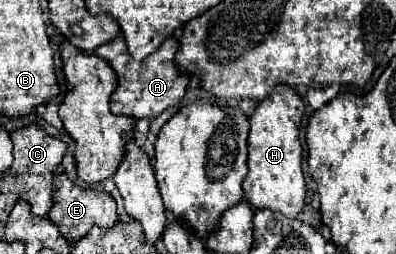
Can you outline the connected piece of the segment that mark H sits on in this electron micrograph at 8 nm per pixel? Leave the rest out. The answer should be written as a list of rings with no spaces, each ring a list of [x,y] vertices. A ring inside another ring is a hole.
[[[288,85],[272,89],[268,99],[260,101],[250,117],[248,137],[248,175],[242,183],[244,193],[254,209],[272,209],[288,219],[294,219],[306,199],[306,183],[302,173],[302,143],[300,123],[304,115],[302,97]]]

